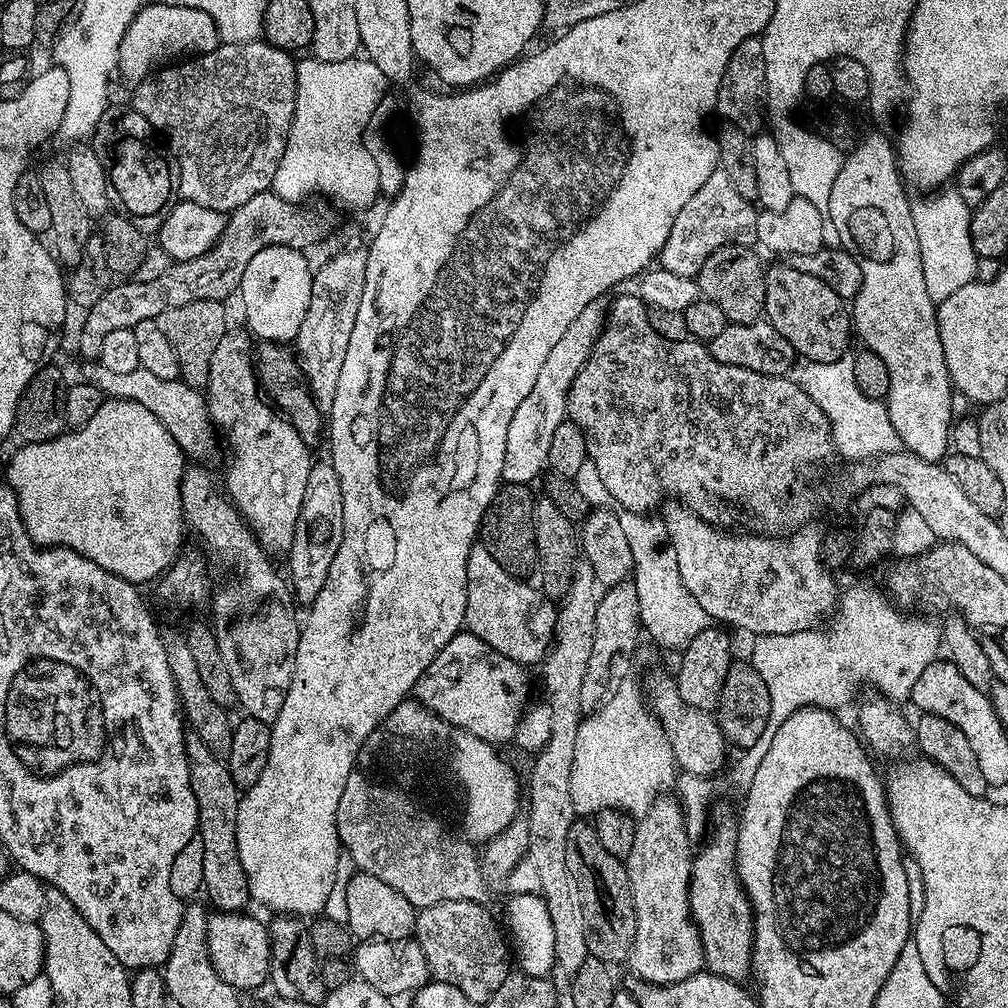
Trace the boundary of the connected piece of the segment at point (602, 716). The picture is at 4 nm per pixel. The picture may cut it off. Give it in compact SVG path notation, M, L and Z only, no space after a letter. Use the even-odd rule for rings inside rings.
M625 682L591 714L580 721L578 738L574 742L574 760L570 766L570 802L581 817L592 818L607 808L617 808L633 818L643 818L661 795L660 783L674 772L671 751L666 750L664 729L650 711L646 696L631 682Z

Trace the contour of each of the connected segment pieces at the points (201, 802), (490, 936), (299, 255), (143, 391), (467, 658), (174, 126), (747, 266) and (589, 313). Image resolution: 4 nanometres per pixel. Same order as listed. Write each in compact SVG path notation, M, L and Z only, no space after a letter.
M191 730L185 731L184 734L184 753L188 759L188 769L190 770L190 787L194 790L194 798L198 802L198 826L196 827L198 835L202 838L202 878L204 879L204 888L208 896L212 899L213 909L222 912L239 912L245 906L244 903L249 903L250 897L248 894L248 879L246 878L246 870L242 870L242 858L238 858L238 806L240 805L240 798L242 795L241 789L234 786L234 778L230 778L230 770L227 763L221 757L210 754L210 750L206 750L202 738L198 738L198 734Z
M473 900L436 903L417 913L414 933L414 938L426 954L433 979L462 990L478 1006L488 1002L512 968L507 937L482 907L479 901Z
M271 244L266 250L258 250L254 258L250 258L250 266L246 266L246 274L242 274L242 282L238 289L238 297L244 303L244 312L248 315L251 333L259 340L295 341L298 330L302 326L302 318L306 318L306 306L310 306L312 293L313 265L308 265L305 253L289 244Z
M98 362L85 364L88 365L84 368L83 379L87 383L100 388L105 397L133 400L146 406L146 410L150 410L150 414L158 417L166 426L166 430L170 430L170 434L176 439L176 444L184 449L189 457L204 456L215 446L216 440L212 437L214 416L201 389L191 388L183 379L157 378L155 374L150 374L150 370L142 367L130 370L130 374L114 374L114 370L106 370L106 366Z
M461 630L454 638L450 638L450 642L446 642L446 646L442 646L434 662L430 662L428 669L420 676L414 696L428 711L436 713L445 725L453 724L454 727L460 728L456 730L463 730L469 736L476 736L493 746L501 746L500 744L506 743L507 740L509 743L515 737L520 717L524 715L529 703L528 680L524 677L524 672L525 665L495 652L474 633Z
M263 39L251 40L248 44L226 44L221 43L220 47L215 48L213 52L201 52L199 56L181 59L179 62L169 63L167 66L161 67L159 70L152 73L151 76L145 78L142 83L135 85L136 92L130 100L131 107L138 110L138 114L142 114L142 118L146 118L146 122L150 122L150 126L166 141L167 147L170 149L171 155L174 157L176 165L180 168L180 200L189 200L190 202L198 202L198 206L206 206L210 210L218 210L225 214L230 214L238 206L242 206L242 202L250 202L250 198L254 198L254 194L262 194L269 191L272 187L272 180L276 177L278 170L278 162L284 153L284 147L288 141L288 131L292 128L292 119L294 118L294 110L296 109L296 65L295 59L291 60L289 53L282 48L275 48L273 44L265 42Z
M746 244L722 246L714 250L706 262L702 262L694 277L696 285L700 287L701 297L717 304L722 314L726 314L729 324L754 324L764 316L766 264L760 261L759 254L755 247Z
M607 299L594 300L590 302L590 306L586 306L586 310L582 310L582 314L578 314L578 318L574 318L574 322L570 322L570 330L566 330L566 334L562 334L562 339L554 346L554 350L550 350L546 363L542 365L542 370L534 381L534 387L530 389L530 394L526 394L522 406L514 410L510 431L506 433L506 462L502 462L504 484L531 485L532 479L540 471L545 471L554 430L562 426L568 414L568 391L578 370L582 370L582 366L587 362L597 338L604 331L609 307Z

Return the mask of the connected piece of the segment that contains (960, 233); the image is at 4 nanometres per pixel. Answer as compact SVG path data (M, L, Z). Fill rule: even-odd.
M954 190L944 191L925 195L925 200L917 199L912 205L918 250L922 254L922 278L926 278L926 290L937 306L978 276L978 257L972 248L973 209Z

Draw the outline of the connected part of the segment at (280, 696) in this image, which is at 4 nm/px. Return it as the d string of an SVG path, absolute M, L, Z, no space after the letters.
M268 608L268 612L256 612L240 624L224 624L220 628L218 650L230 669L234 682L236 703L247 715L271 724L278 718L286 702L286 690L294 678L294 662L298 654L298 642L302 631L299 619L295 620L291 611L280 612L280 608Z

